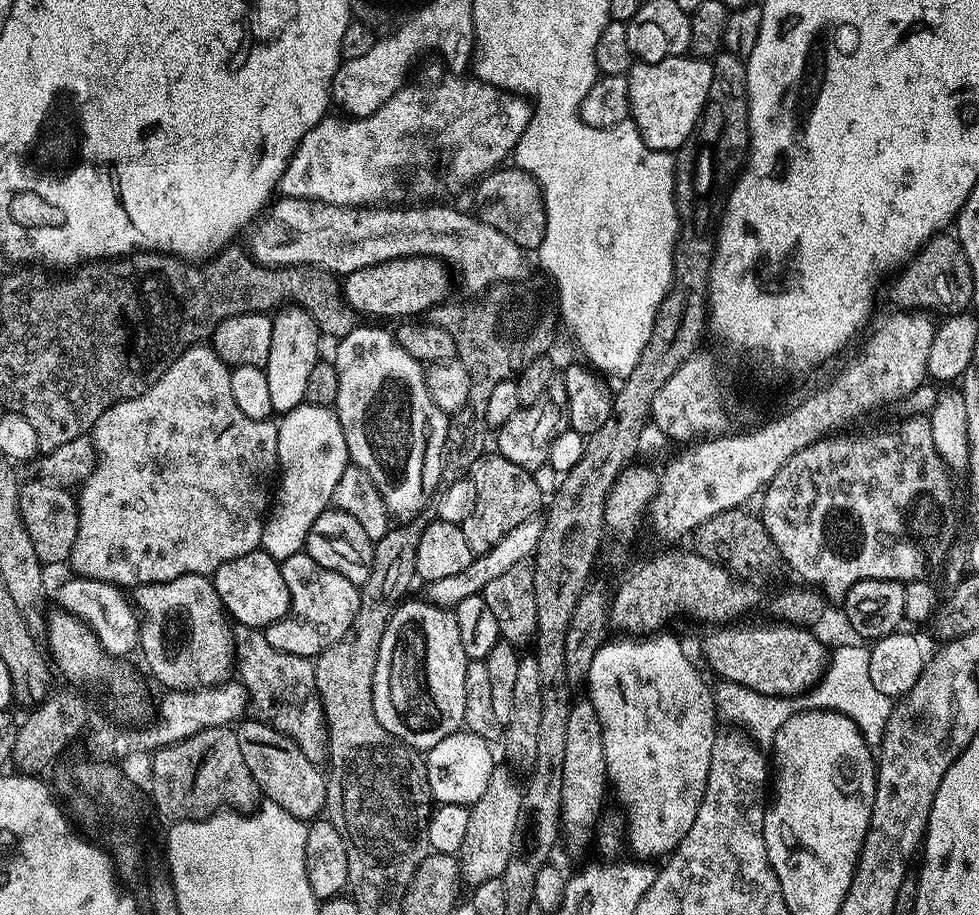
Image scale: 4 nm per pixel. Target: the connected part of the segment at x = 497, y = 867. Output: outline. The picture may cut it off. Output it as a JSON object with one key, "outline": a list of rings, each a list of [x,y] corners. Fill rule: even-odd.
{"outline":[[[489,786],[486,794],[478,798],[468,808],[466,838],[462,842],[458,859],[463,883],[475,886],[490,878],[500,878],[506,870],[506,862],[518,848],[518,829],[520,828],[520,801],[522,792],[517,788],[504,788],[499,792],[496,786]]]}

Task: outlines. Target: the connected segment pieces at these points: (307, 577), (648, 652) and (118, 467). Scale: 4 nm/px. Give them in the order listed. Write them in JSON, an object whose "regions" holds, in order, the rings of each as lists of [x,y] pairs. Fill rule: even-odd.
{"regions":[[[[307,551],[295,553],[282,561],[282,578],[290,590],[292,607],[288,615],[263,629],[270,646],[286,654],[316,658],[328,647],[345,639],[353,631],[360,606],[361,589],[340,572],[319,564]]],[[[664,635],[641,639],[641,644],[604,643],[594,654],[594,662],[590,662],[586,681],[587,695],[602,722],[602,746],[606,754],[608,779],[611,787],[616,787],[615,799],[627,803],[626,810],[632,817],[632,841],[635,843],[632,852],[640,858],[667,857],[675,852],[682,838],[686,838],[690,826],[694,826],[710,774],[714,739],[713,689],[710,684],[708,688],[707,682],[700,677],[683,646],[674,637]]],[[[197,346],[194,348],[188,348],[178,357],[175,362],[162,374],[162,378],[158,378],[158,382],[154,386],[150,386],[150,390],[146,390],[146,394],[142,394],[138,398],[133,400],[124,400],[121,404],[116,404],[112,408],[108,408],[98,418],[96,427],[92,429],[90,433],[90,439],[95,444],[96,448],[96,466],[92,472],[87,474],[86,479],[83,481],[84,489],[78,492],[78,507],[80,510],[80,517],[78,518],[78,538],[74,538],[74,550],[70,557],[70,565],[77,577],[84,577],[85,579],[96,579],[102,582],[114,584],[117,586],[135,586],[142,584],[156,584],[166,583],[168,580],[176,579],[180,575],[196,574],[202,576],[208,576],[214,574],[218,570],[220,564],[230,562],[234,558],[238,558],[242,554],[247,552],[257,551],[261,547],[261,540],[263,538],[263,528],[265,517],[269,513],[270,509],[270,489],[274,484],[274,477],[278,472],[278,461],[276,455],[278,454],[278,427],[273,423],[271,419],[267,420],[255,420],[254,418],[246,418],[246,414],[242,414],[242,410],[238,410],[238,402],[234,402],[234,394],[230,390],[230,368],[229,365],[225,364],[215,352],[212,351],[211,347],[208,346]]]]}

